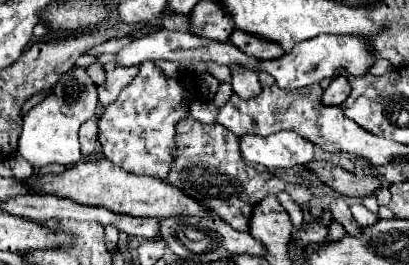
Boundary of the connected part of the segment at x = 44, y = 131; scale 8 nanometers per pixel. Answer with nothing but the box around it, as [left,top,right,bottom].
[17,68,97,168]

